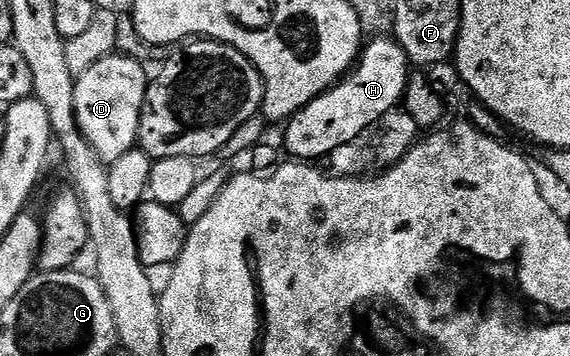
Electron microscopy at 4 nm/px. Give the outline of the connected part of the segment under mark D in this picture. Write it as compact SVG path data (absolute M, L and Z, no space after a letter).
M111 54L100 58L74 81L76 120L88 142L109 166L138 144L138 127L148 85L146 68L134 56Z

